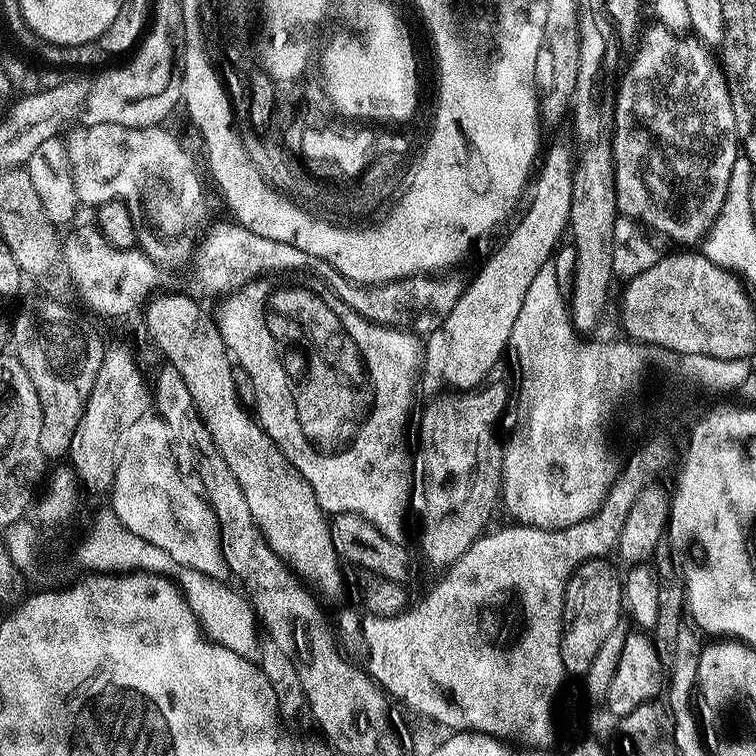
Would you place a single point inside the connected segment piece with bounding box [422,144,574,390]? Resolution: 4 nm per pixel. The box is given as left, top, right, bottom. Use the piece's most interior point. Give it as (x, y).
(460, 353)

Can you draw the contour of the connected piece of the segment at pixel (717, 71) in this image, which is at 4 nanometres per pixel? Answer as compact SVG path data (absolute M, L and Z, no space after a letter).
M652 22L644 32L624 77L620 80L620 89L614 92L614 127L612 129L612 165L616 175L616 210L621 217L627 218L645 229L653 228L661 232L668 240L677 240L680 246L696 246L703 241L711 230L718 214L724 210L724 199L728 197L730 174L738 162L738 141L736 138L736 123L734 110L728 93L728 81L724 79L723 67L717 57L708 52L709 49L695 35L671 32L665 24Z

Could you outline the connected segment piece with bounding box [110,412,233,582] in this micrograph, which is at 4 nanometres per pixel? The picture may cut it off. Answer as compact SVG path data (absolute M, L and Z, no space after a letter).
M148 413L134 422L126 430L120 450L117 453L115 481L110 489L112 496L111 511L119 522L132 534L161 550L172 564L181 564L190 570L200 571L219 582L233 579L232 572L224 557L224 543L220 541L220 522L216 518L216 509L199 491L196 492L184 481L172 456L168 440L168 427L163 420L153 413Z

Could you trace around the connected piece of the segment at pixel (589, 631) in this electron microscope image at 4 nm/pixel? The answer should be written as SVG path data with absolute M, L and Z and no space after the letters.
M604 558L588 560L568 579L564 591L564 637L560 640L565 673L580 677L589 673L604 643L620 624L620 611L626 608L622 576L608 562Z

